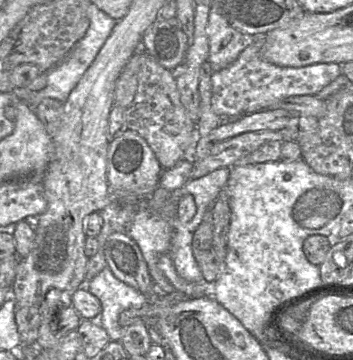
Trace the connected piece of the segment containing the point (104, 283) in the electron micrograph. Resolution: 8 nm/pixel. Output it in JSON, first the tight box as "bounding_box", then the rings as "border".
{"bounding_box":[81,267,148,341],"border":[[[108,267],[81,288],[86,288],[99,299],[102,312],[97,321],[106,330],[110,341],[120,341],[123,336],[120,314],[126,310],[140,309],[148,302],[139,291],[117,279]]]}

